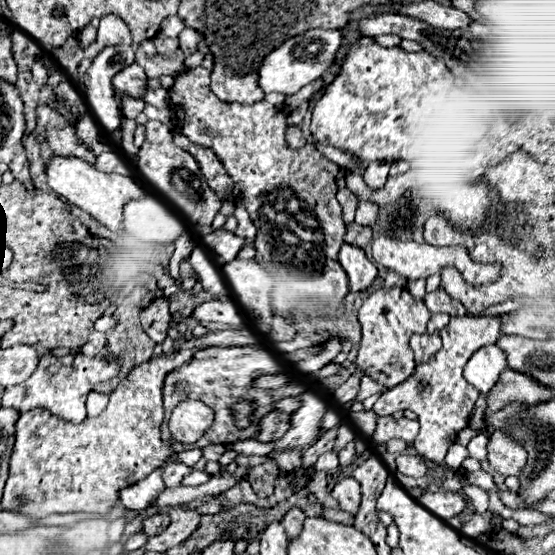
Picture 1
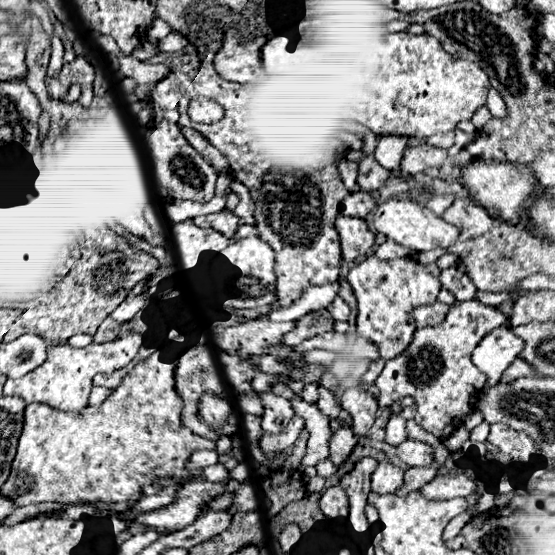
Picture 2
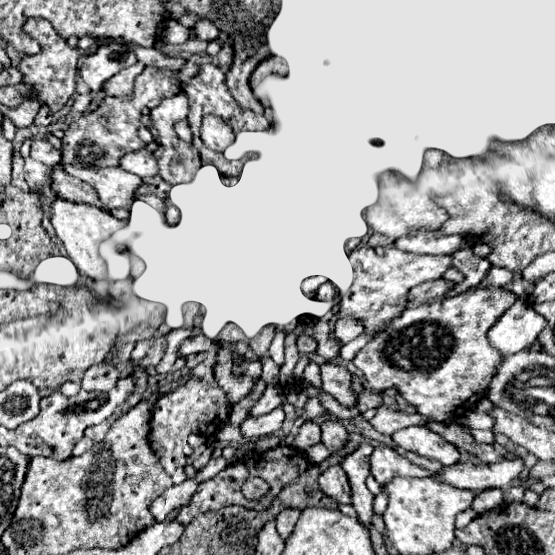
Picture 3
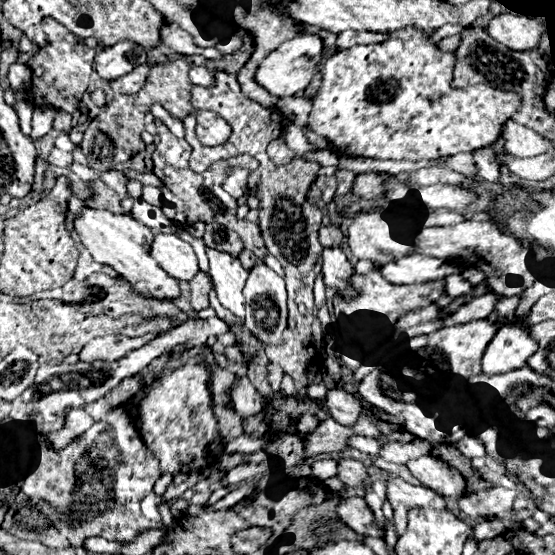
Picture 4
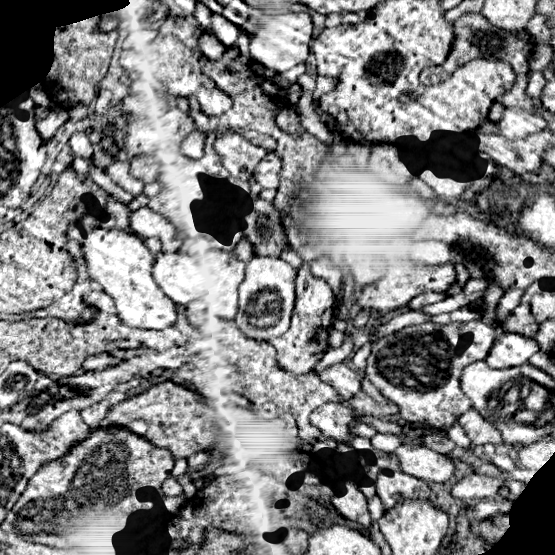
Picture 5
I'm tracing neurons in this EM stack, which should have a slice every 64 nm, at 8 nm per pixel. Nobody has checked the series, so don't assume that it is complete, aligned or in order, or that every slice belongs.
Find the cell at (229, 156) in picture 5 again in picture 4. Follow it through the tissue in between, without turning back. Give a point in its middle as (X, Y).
(237, 184)

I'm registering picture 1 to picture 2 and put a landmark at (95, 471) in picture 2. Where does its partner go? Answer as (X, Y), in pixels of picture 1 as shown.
(88, 486)

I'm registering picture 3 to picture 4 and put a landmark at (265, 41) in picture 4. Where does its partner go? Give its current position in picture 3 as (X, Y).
(251, 48)

